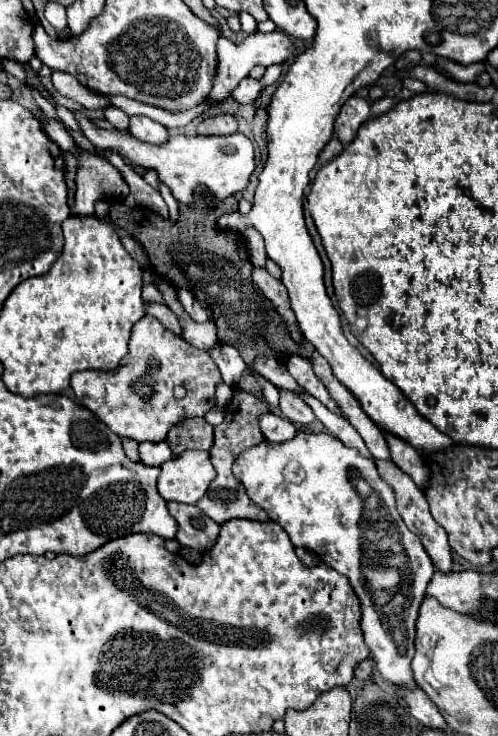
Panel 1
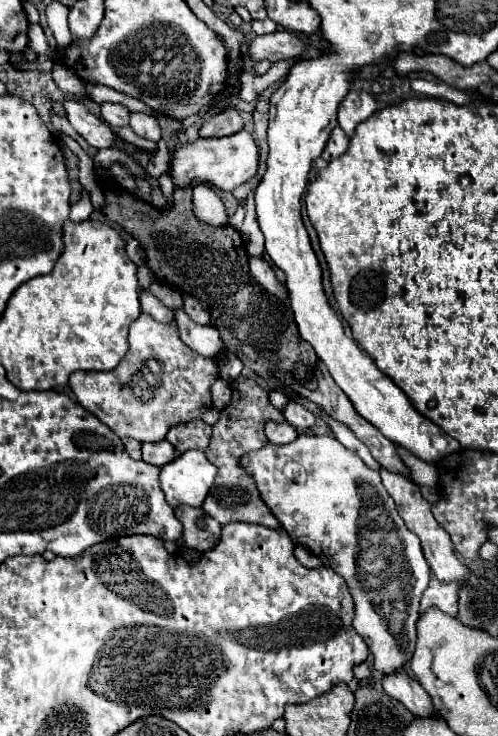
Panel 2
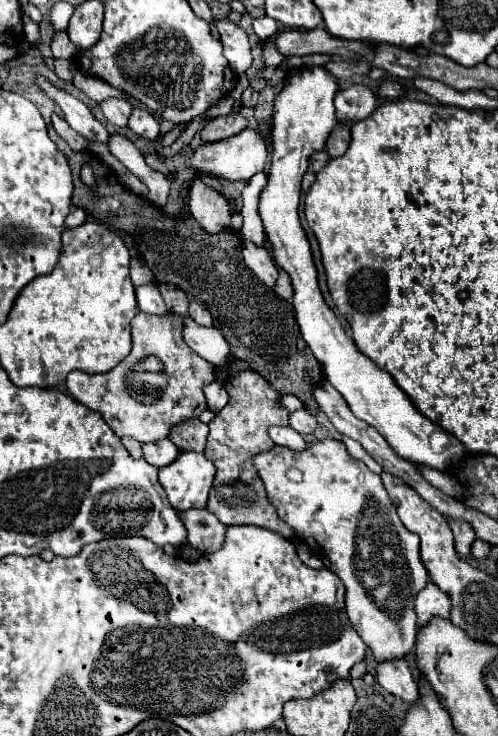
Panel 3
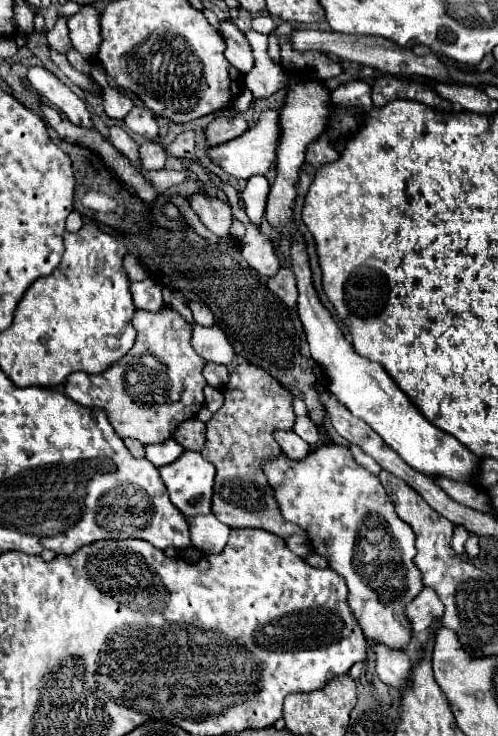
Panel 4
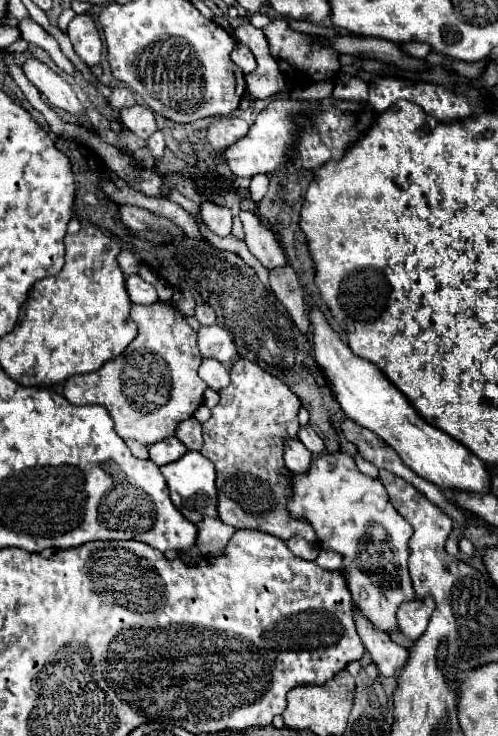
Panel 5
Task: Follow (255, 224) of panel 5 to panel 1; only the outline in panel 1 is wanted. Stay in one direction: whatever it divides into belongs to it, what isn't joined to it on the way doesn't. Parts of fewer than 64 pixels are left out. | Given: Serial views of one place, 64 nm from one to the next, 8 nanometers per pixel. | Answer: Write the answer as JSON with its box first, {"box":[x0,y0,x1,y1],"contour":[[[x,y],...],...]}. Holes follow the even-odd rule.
{"box":[254,268,304,344],"contour":[[[254,268],[254,284],[264,292],[264,296],[274,304],[276,312],[284,318],[286,328],[290,332],[290,338],[294,342],[302,344],[304,336],[302,336],[302,332],[298,328],[298,322],[296,322],[296,316],[294,316],[294,312],[290,308],[290,300],[288,300],[286,286],[278,278],[270,276],[266,268]]]}

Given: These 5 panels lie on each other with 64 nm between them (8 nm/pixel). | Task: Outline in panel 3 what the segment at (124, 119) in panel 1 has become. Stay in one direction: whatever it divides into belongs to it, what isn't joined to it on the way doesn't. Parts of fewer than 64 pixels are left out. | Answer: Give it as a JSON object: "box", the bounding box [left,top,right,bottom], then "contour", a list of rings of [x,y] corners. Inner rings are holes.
{"box":[100,100,132,128],"contour":[[[106,100],[100,108],[102,108],[104,118],[110,124],[120,126],[120,128],[124,128],[128,124],[128,118],[130,118],[130,112],[132,112],[132,106],[128,102],[122,102],[122,100]]]}

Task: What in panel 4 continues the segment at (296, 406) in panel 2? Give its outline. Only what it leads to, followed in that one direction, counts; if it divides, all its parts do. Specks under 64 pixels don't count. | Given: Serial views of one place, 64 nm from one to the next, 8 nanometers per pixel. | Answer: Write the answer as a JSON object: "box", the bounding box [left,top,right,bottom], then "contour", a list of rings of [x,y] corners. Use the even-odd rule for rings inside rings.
{"box":[292,416,318,448],"contour":[[[298,416],[292,430],[294,430],[302,440],[306,440],[312,448],[318,446],[318,430],[316,430],[316,426],[312,424],[312,420],[310,420],[308,416]]]}

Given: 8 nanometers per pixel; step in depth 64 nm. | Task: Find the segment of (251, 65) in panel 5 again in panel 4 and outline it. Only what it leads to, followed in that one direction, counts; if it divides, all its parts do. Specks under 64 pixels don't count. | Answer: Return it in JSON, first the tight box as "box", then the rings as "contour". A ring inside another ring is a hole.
{"box":[220,20,254,74],"contour":[[[226,20],[220,24],[220,34],[224,36],[224,42],[226,42],[226,50],[224,50],[226,60],[238,72],[248,74],[254,66],[254,56],[252,56],[252,48],[250,48],[244,32],[236,24]]]}

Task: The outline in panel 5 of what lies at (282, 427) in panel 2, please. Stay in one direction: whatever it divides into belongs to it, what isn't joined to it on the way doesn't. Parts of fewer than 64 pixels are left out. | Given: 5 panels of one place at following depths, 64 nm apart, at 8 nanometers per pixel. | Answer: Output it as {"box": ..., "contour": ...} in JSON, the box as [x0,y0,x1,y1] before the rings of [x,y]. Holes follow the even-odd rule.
{"box":[284,440,312,472],"contour":[[[284,440],[284,464],[292,472],[304,472],[310,466],[312,454],[300,440]]]}

